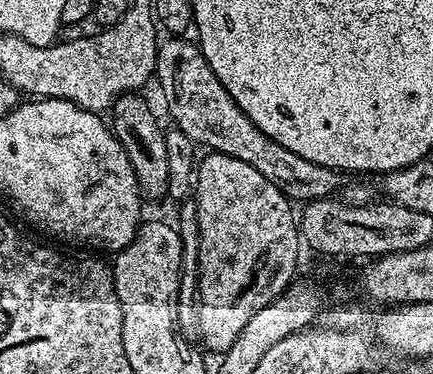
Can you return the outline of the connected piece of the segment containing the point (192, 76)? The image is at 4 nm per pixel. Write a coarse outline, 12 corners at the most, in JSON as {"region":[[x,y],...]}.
{"region":[[191,38],[156,48],[175,130],[254,165],[301,204],[341,172],[266,137]]}

